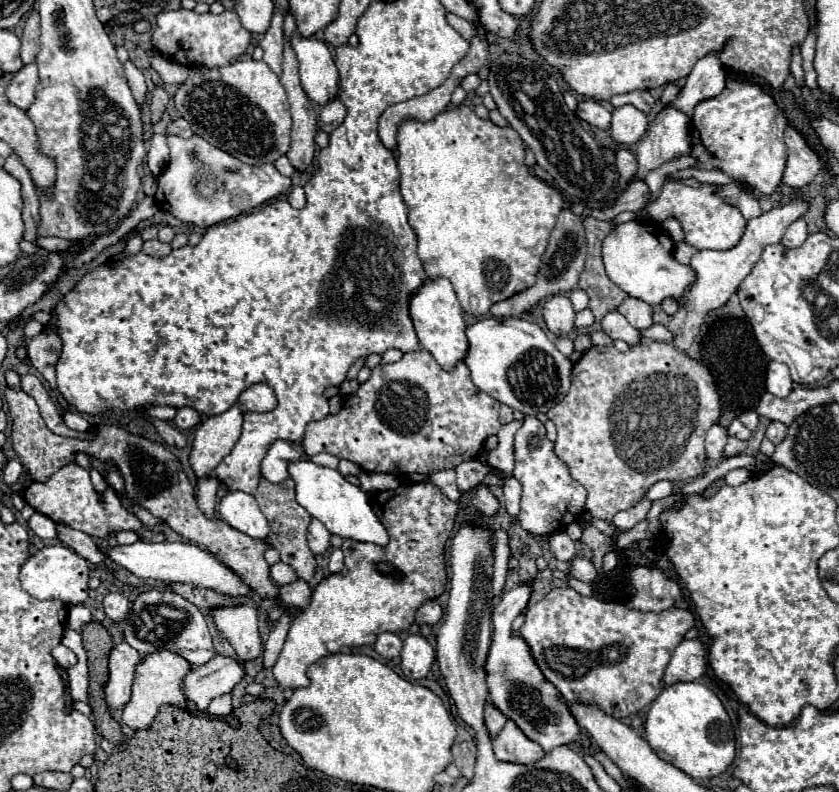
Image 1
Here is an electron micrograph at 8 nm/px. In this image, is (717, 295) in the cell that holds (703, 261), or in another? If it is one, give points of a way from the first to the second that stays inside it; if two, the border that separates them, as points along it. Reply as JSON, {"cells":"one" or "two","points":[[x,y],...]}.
{"cells":"one","points":[[706,280]]}

